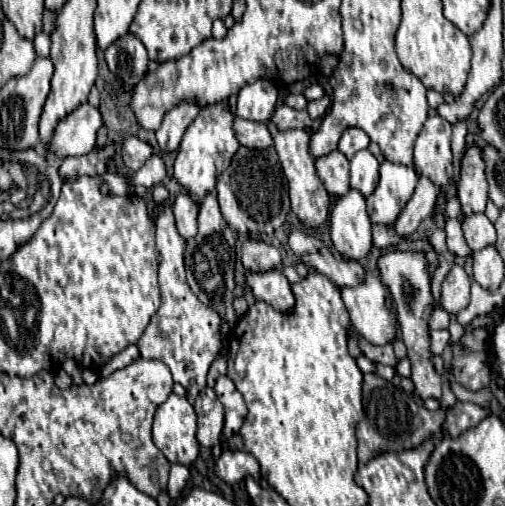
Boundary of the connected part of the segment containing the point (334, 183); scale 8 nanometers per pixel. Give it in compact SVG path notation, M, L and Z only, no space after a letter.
M342 152L318 158L316 172L332 196L344 196L350 190L350 162Z

